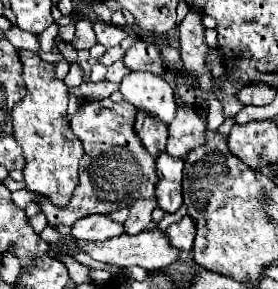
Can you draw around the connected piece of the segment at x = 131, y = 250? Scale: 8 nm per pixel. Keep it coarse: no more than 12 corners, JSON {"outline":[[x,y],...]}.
{"outline":[[160,228],[80,244],[94,260],[160,270],[180,250]]}

